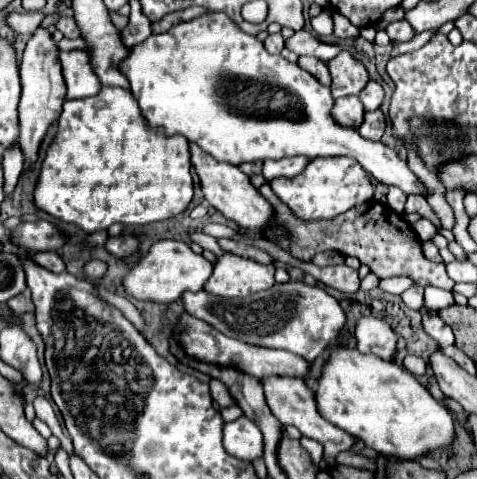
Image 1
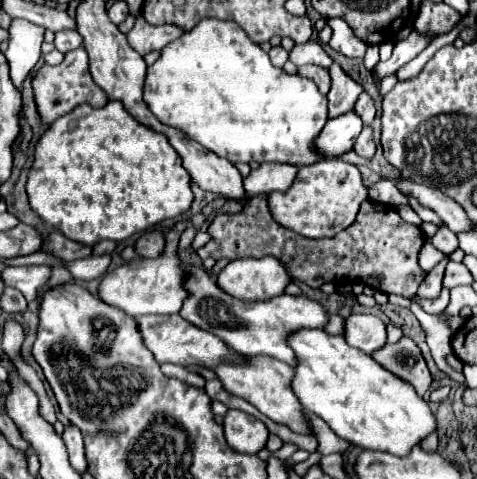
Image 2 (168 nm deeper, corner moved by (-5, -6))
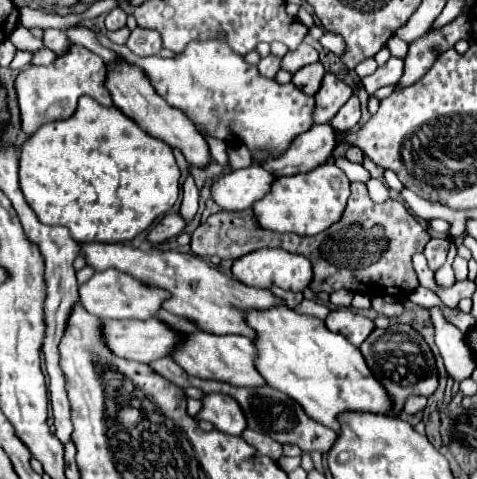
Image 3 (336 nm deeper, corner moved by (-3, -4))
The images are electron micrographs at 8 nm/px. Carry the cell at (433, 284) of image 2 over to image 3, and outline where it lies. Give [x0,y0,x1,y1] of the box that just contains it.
[424,239,450,271]

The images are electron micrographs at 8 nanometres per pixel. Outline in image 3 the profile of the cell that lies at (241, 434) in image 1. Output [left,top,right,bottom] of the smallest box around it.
[198,393,248,437]

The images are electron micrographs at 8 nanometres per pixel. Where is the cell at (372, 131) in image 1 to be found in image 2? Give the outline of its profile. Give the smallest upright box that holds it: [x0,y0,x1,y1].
[354,127,376,159]

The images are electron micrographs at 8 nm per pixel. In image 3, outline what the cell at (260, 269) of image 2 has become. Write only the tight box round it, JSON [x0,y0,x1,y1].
[232,249,312,291]

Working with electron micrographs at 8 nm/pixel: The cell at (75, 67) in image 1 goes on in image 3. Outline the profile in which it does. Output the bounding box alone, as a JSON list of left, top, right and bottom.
[16,45,112,135]

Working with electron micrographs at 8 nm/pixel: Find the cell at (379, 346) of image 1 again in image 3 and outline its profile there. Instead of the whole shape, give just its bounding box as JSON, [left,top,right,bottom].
[326,309,376,347]

